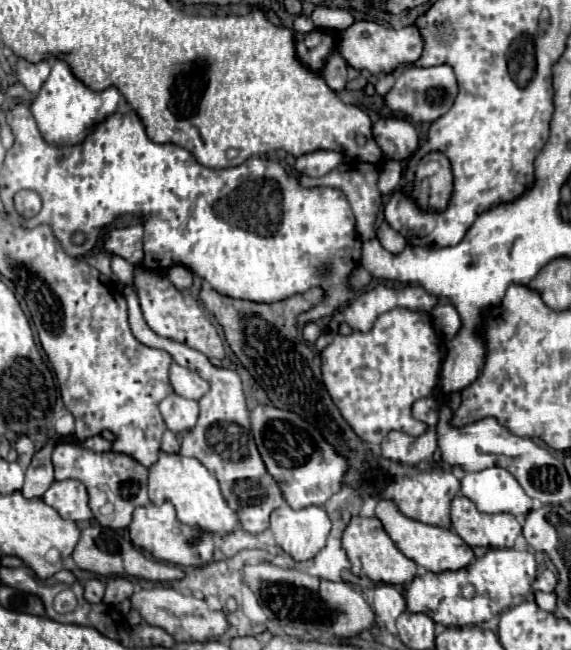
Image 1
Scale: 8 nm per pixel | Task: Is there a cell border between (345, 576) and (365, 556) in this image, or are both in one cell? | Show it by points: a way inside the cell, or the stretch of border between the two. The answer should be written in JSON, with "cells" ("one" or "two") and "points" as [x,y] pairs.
{"cells":"two","points":[[350,565],[352,565],[352,573],[354,575],[368,577],[372,581],[390,585]]}

